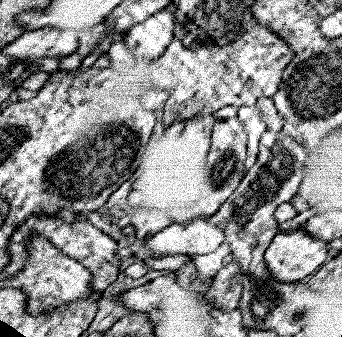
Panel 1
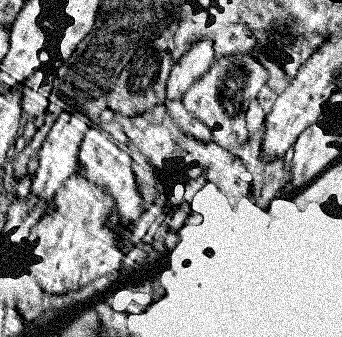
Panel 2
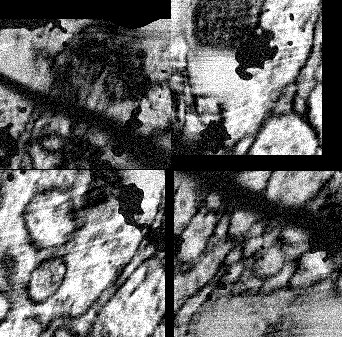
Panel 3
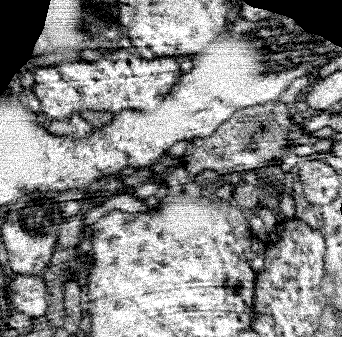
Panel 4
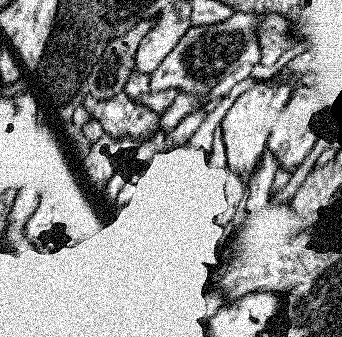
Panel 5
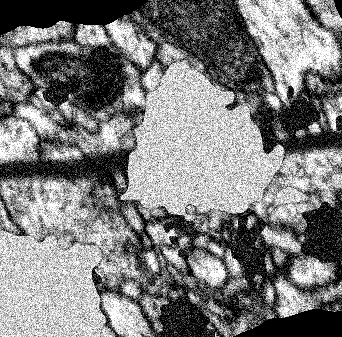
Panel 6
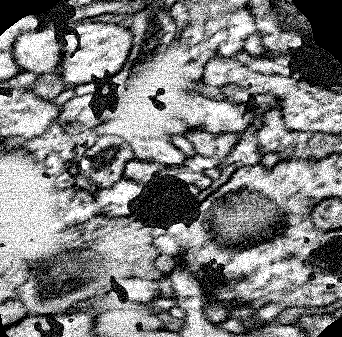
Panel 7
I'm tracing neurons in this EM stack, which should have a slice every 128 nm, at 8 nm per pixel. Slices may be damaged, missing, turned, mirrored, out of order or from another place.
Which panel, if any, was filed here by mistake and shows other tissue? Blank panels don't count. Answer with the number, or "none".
4

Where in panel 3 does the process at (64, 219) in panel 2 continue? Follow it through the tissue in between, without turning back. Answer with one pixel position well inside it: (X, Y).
(46, 212)

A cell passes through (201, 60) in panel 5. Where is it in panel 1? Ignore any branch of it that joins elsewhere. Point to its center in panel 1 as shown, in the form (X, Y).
(225, 163)

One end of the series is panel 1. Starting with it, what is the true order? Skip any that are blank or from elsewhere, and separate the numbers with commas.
1, 7, 3, 2, 5, 6

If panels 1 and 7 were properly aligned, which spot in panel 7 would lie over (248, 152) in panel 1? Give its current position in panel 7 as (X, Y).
(94, 146)

